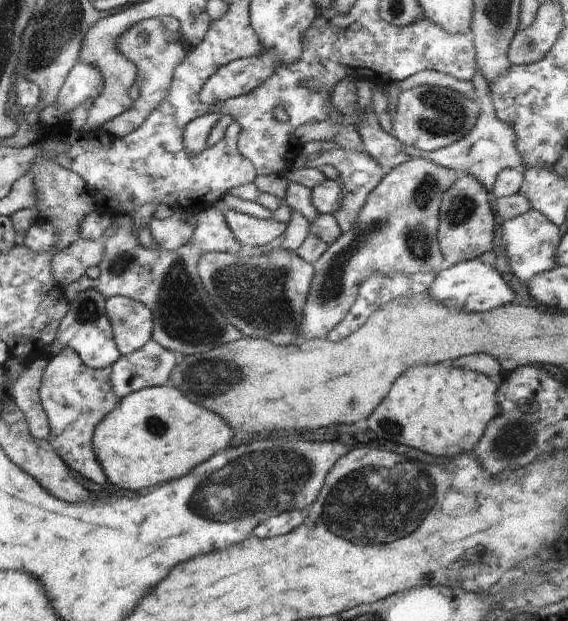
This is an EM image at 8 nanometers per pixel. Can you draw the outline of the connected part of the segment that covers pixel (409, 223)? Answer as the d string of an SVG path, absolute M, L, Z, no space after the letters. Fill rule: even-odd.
M424 70L400 81L400 89L402 91L399 93L394 122L391 122L387 111L378 111L375 116L384 131L403 143L403 150L411 158L387 173L374 158L365 153L364 142L354 126L363 110L357 107L357 87L350 76L339 81L331 91L327 106L330 120L302 124L295 131L295 137L301 145L311 141L333 141L339 146L330 152L321 153L313 160L308 159L305 164L308 168L319 168L326 179L340 181L344 186L339 208L332 213L341 227L341 236L313 264L304 261L296 252L288 252L281 247L260 256L240 256L238 252L242 246L268 245L272 239L285 233L288 223L278 222L273 217L261 220L236 210L221 212L215 205L204 207L195 218L189 214L184 219L181 214L185 212L183 209L173 210L164 203L159 204L153 212L149 230L160 249L143 248L138 237L130 234L131 221L136 211L113 216L99 211L96 199L88 193L82 177L55 162L55 157L67 148L67 143L63 139L52 141L51 136L48 141L39 139L38 142L44 145L45 154L39 153L31 167L37 191L34 208L39 211L40 222L52 223L57 229L56 247L59 250L68 247L79 237L103 240L105 250L98 265L97 290L105 298L126 296L146 304L153 315L152 339L179 357L213 350L245 336L268 340L277 346L300 345L302 341L314 338L326 340L328 332L345 318L359 296L359 285L368 277L374 274L390 276L398 272L408 276L424 271L436 274L440 269L466 260L476 260L484 252L492 250L495 227L494 214L490 209L490 192L500 171L504 168L520 169L521 155L518 155L514 145L514 132L496 117L490 88L480 72L477 71L472 79L462 81L438 70ZM342 115L351 124L336 123ZM111 222L117 223L118 232L103 239L103 233ZM204 252L212 252L212 255L206 255L204 263L197 265Z

